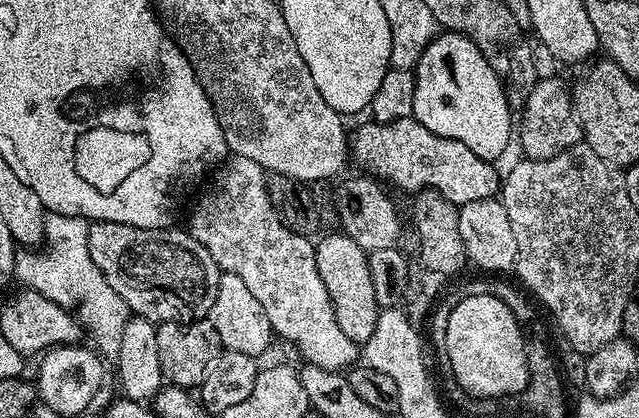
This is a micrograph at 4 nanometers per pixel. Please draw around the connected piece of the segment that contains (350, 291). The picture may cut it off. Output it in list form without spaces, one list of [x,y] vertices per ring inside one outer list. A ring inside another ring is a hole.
[[[336,230],[332,236],[325,236],[315,244],[321,282],[325,282],[325,290],[329,290],[329,298],[333,302],[333,310],[341,330],[349,334],[351,340],[366,342],[377,326],[381,311],[377,294],[374,292],[373,278],[370,276],[368,253],[342,231]]]

